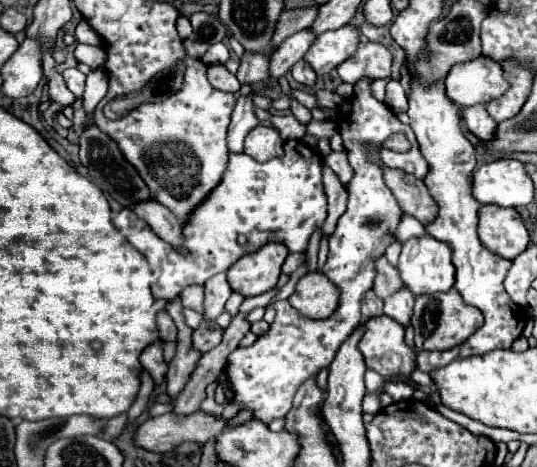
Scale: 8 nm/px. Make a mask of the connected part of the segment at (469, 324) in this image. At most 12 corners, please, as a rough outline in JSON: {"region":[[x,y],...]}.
{"region":[[457,289],[419,295],[415,347],[449,349],[473,335],[483,315]]}

